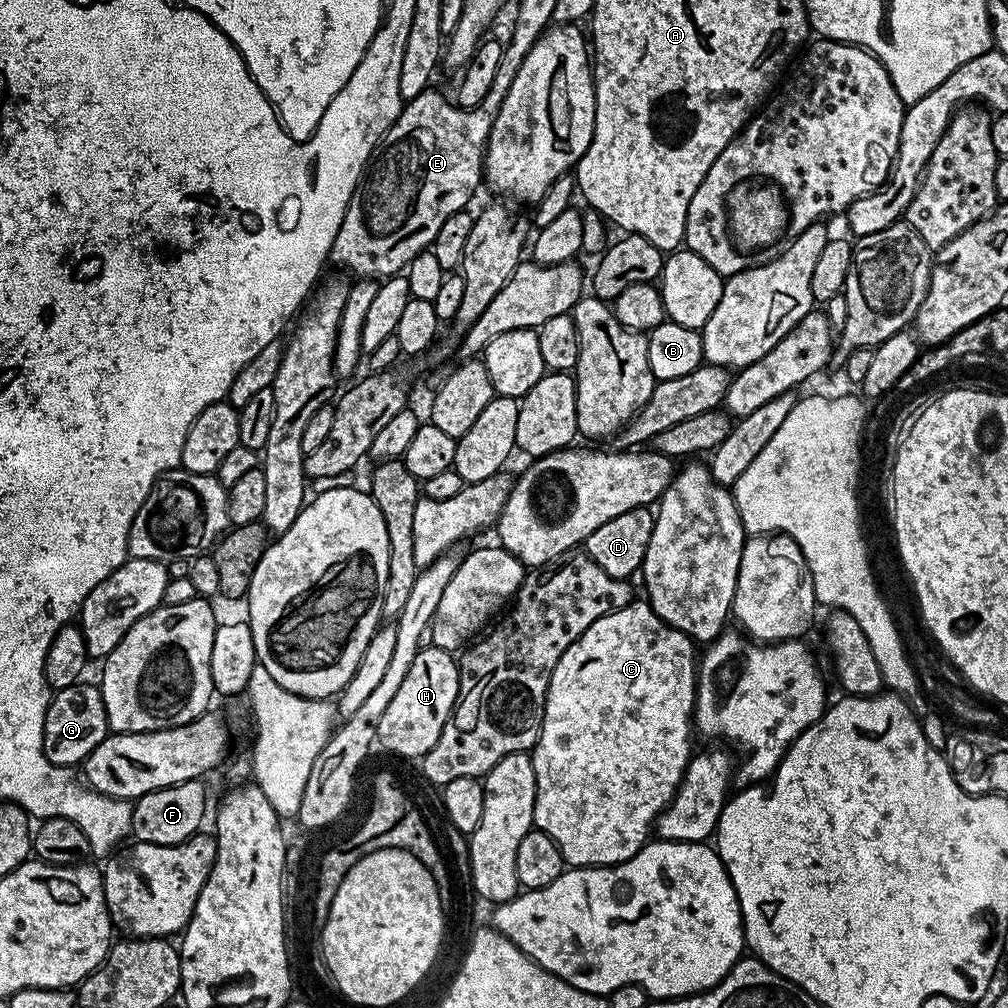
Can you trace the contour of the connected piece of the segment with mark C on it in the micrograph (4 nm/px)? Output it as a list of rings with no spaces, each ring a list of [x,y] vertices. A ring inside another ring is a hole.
[[[633,599],[631,604],[624,608],[613,608],[586,634],[582,634],[558,658],[558,666],[554,666],[554,674],[550,674],[550,686],[544,703],[544,721],[540,737],[536,747],[531,749],[530,755],[534,762],[534,774],[536,775],[536,797],[534,798],[533,825],[539,831],[550,834],[562,850],[562,858],[565,865],[573,868],[607,868],[614,864],[621,864],[644,845],[649,843],[650,833],[653,831],[656,818],[667,808],[668,804],[676,796],[680,783],[684,778],[684,771],[688,768],[688,762],[694,755],[692,748],[692,736],[694,737],[694,713],[696,710],[696,678],[698,675],[698,648],[694,641],[682,630],[668,625],[655,613],[651,605],[643,599]]]

